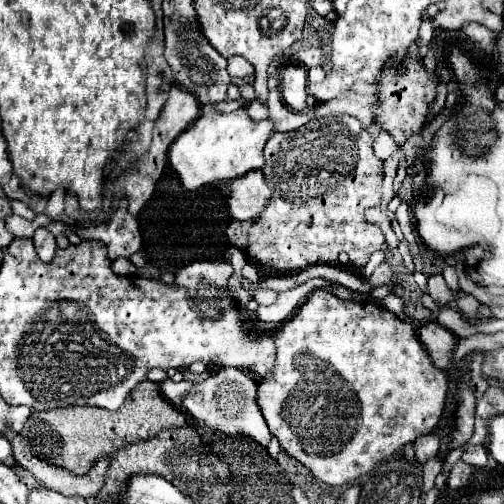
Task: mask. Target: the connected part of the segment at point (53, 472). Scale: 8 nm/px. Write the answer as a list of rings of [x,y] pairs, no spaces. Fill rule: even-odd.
[[[6,429],[4,437],[10,441],[16,461],[26,471],[30,471],[40,483],[44,483],[48,489],[58,491],[62,495],[80,495],[80,497],[90,499],[90,497],[96,497],[96,493],[104,487],[104,479],[106,479],[106,473],[110,469],[112,455],[98,457],[86,475],[76,475],[76,473],[70,473],[62,467],[50,465],[38,457],[32,457],[30,445],[18,433]]]

